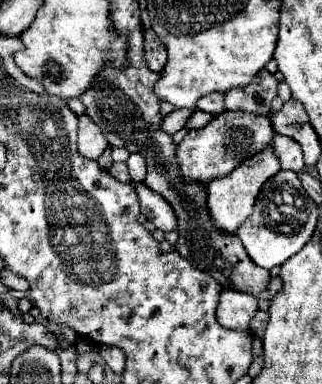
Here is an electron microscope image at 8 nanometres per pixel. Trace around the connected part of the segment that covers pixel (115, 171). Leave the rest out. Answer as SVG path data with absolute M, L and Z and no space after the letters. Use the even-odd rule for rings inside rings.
M113 163L111 169L109 169L109 173L117 181L121 181L121 183L131 183L131 177L129 177L129 171L127 171L127 165L125 163Z

